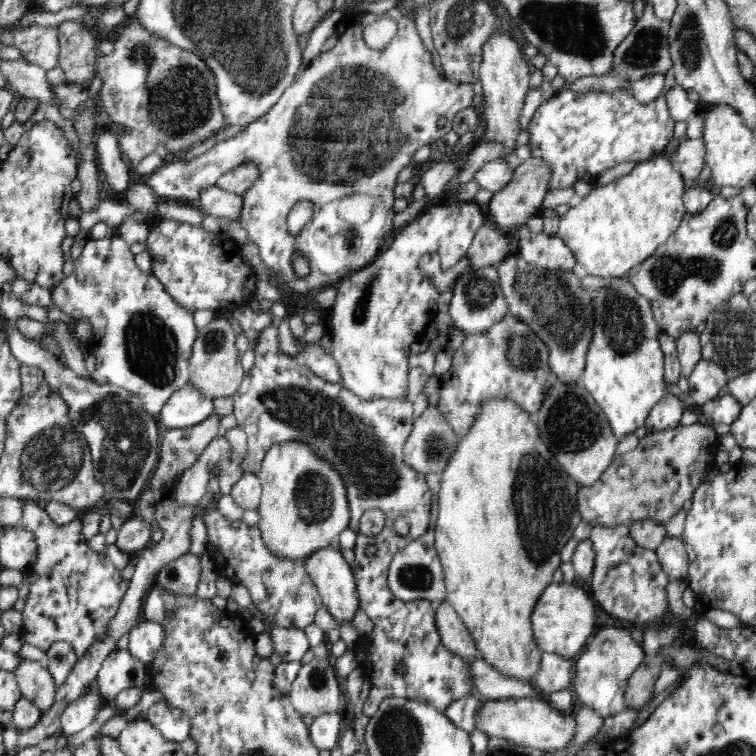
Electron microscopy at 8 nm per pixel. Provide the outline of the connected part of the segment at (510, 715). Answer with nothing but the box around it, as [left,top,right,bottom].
[475,698,577,751]

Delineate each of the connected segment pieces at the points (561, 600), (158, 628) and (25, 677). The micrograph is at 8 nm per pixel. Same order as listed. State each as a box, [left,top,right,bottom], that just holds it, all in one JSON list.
[[530,582,596,660],[128,620,165,665],[15,660,58,712]]

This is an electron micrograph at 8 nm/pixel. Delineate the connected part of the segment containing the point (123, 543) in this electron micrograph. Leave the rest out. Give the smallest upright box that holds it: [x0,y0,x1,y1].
[115,516,152,554]

